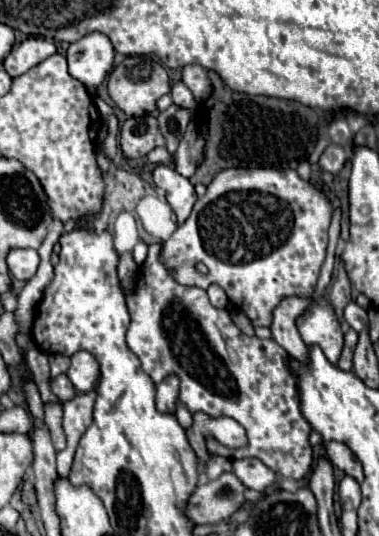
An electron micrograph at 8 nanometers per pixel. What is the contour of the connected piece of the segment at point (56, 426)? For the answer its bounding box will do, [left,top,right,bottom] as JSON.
[44,404,66,452]

